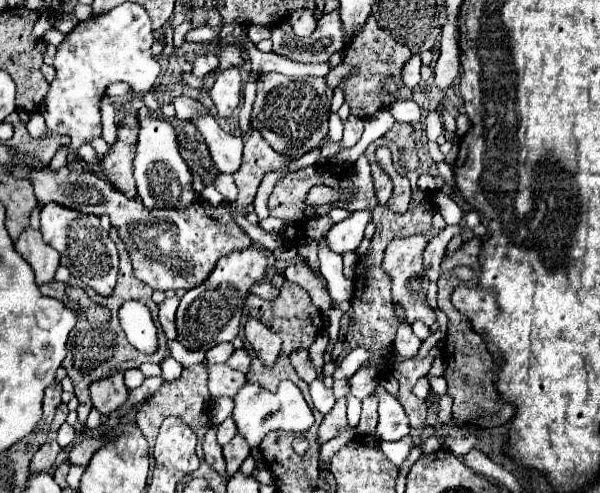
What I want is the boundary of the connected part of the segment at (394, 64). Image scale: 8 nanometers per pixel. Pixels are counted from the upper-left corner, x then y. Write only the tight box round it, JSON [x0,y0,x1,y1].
[324,20,412,118]

